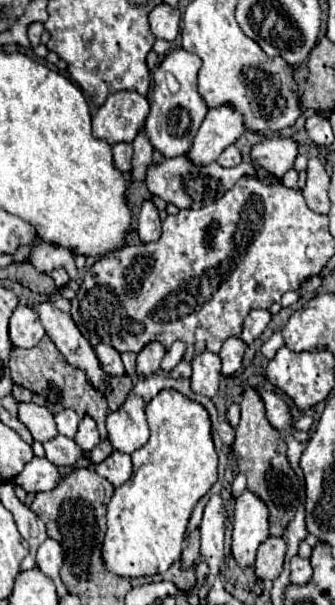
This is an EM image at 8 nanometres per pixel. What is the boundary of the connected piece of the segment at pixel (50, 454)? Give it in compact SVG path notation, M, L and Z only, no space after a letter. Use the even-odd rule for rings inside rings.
M57 435L55 439L43 443L45 447L45 453L47 453L47 459L53 463L53 465L73 465L81 455L87 455L85 451L81 451L73 439L69 437L63 437L63 435Z

